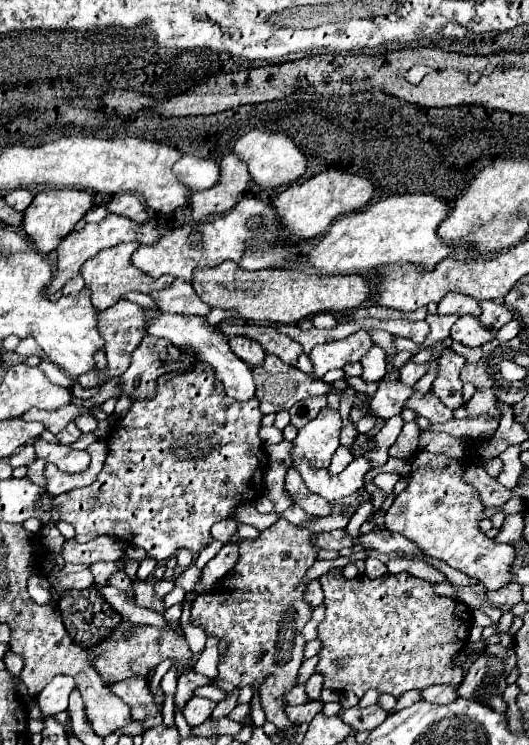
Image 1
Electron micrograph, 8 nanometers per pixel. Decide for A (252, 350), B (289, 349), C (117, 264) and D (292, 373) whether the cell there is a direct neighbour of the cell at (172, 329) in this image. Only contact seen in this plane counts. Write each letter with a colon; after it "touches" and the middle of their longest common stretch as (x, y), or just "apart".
A: touches (236, 355)
B: touches (221, 333)
C: apart
D: touches (254, 382)

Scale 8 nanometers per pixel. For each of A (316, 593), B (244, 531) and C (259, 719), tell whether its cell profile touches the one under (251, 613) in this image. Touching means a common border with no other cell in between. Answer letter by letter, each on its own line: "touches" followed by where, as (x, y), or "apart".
A: touches (304, 600)
B: touches (248, 538)
C: touches (261, 705)

